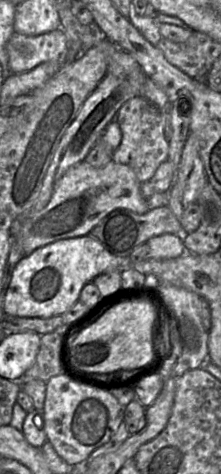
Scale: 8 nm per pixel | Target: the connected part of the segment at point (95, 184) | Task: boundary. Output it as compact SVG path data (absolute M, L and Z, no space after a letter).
M112 159L103 167L94 167L86 162L72 166L56 183L49 203L41 211L21 223L21 246L24 255L28 256L34 250L60 240L87 236L101 220L115 210L128 210L137 214L147 213L150 209L147 199L141 194L140 187L141 182L132 168L115 163Z

